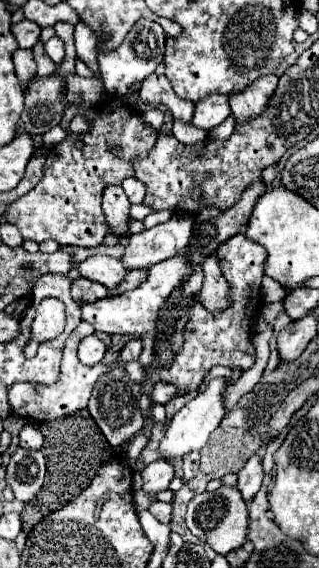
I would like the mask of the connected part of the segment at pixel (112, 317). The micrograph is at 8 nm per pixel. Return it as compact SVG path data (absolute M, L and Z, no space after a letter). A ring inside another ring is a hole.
M180 251L178 255L174 255L168 261L160 261L152 267L148 267L148 279L138 285L134 291L126 291L122 295L108 295L106 299L98 299L94 303L84 303L82 309L82 321L88 321L90 325L94 325L96 331L114 335L114 333L122 333L122 335L140 335L144 341L144 353L140 357L140 365L146 373L146 387L144 393L150 397L152 387L154 387L154 379L148 377L148 365L152 363L152 353L154 353L154 335L156 335L156 319L158 319L158 311L162 307L162 303L166 301L166 297L172 293L172 289L176 285L180 285L178 281L182 281L182 277L186 277L190 269L188 257L184 251Z

